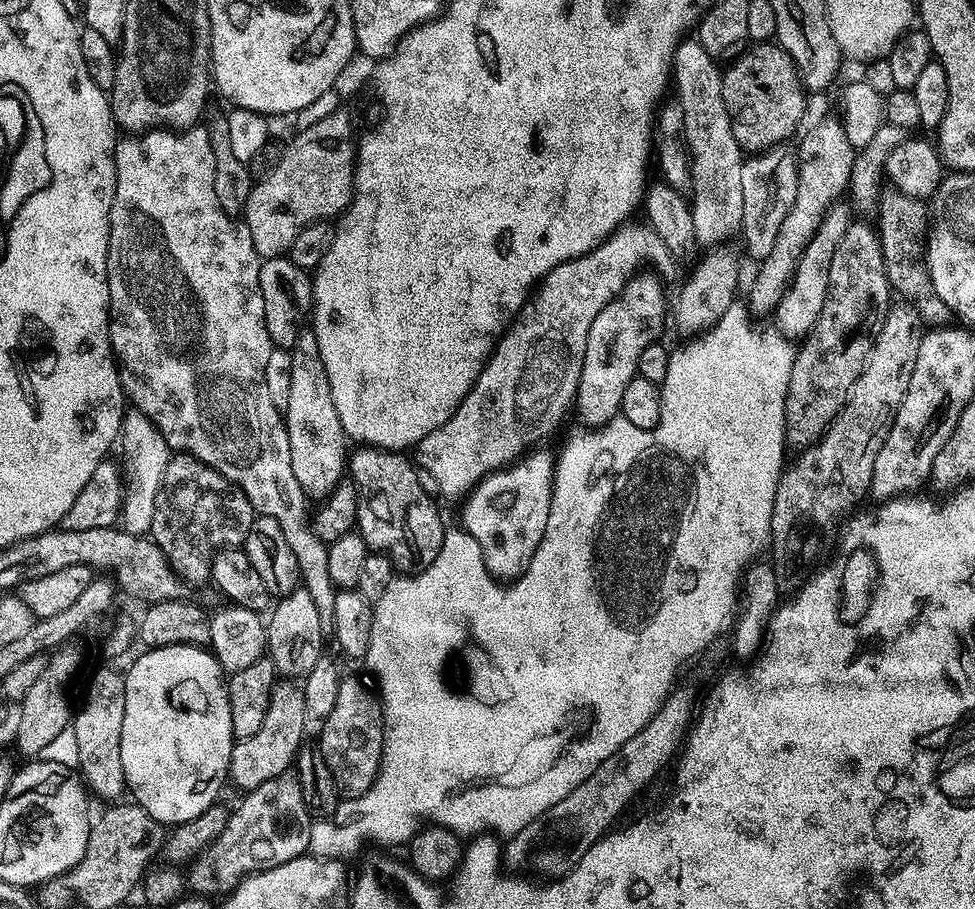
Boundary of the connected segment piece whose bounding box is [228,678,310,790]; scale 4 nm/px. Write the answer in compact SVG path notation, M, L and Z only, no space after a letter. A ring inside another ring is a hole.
M280 678L272 688L270 706L266 706L266 718L262 726L252 737L235 741L230 754L228 774L231 783L236 783L243 790L262 786L270 778L289 771L293 767L300 745L305 743L304 727L310 724L306 710L306 698L303 687L295 679Z

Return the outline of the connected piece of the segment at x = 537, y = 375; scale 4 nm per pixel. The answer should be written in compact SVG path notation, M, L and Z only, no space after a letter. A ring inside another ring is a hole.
M625 222L597 248L592 248L573 260L554 266L545 274L542 283L533 291L522 306L522 310L504 331L492 357L486 362L482 374L466 394L466 398L454 410L454 414L438 430L430 430L426 438L415 445L414 460L419 467L430 470L438 481L440 496L467 497L468 493L497 468L509 464L525 455L539 440L544 439L573 407L578 382L582 374L582 362L586 354L586 338L594 318L602 314L606 305L620 295L620 291L631 283L647 260L656 260L665 255L664 243L647 223Z

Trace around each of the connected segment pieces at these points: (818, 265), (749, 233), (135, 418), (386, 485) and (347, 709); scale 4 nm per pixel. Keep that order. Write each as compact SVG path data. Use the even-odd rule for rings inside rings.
M837 202L822 218L814 236L806 242L806 248L798 258L798 264L792 275L792 281L782 294L778 306L774 309L775 327L780 329L783 336L796 342L808 335L808 331L818 322L818 314L822 314L822 302L826 302L826 290L830 286L830 261L834 258L834 250L838 242L842 242L842 234L854 222L851 203Z
M777 146L759 154L752 154L745 159L742 166L742 222L740 232L748 246L748 252L756 262L764 260L770 250L774 250L774 242L778 232L782 230L782 222L794 206L794 196L798 194L798 170L800 162L795 147Z
M129 407L125 411L118 440L124 452L122 470L125 477L123 510L119 519L120 526L126 533L144 536L152 529L154 505L162 481L166 476L166 467L171 460L172 451L165 439L162 438L161 432L141 411L133 407Z
M360 446L357 449L346 461L347 475L356 486L356 528L371 551L382 552L392 559L393 569L404 574L420 572L430 566L430 562L438 558L438 550L442 550L446 523L436 509L437 501L428 496L426 490L422 490L422 485L418 483L417 465L409 457L408 461L403 451L371 446Z
M345 675L338 686L338 699L334 710L325 716L320 728L318 747L330 774L336 783L336 791L346 800L353 800L370 790L380 772L380 759L384 750L384 705L356 676Z

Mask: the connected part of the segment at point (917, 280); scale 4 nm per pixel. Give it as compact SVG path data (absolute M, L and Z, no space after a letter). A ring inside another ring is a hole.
M891 184L879 191L876 199L878 222L876 229L882 246L883 265L886 266L888 285L895 295L900 295L916 306L917 316L929 327L943 327L952 318L949 308L936 296L928 280L927 265L923 263L922 208L923 203L909 195L902 194Z

